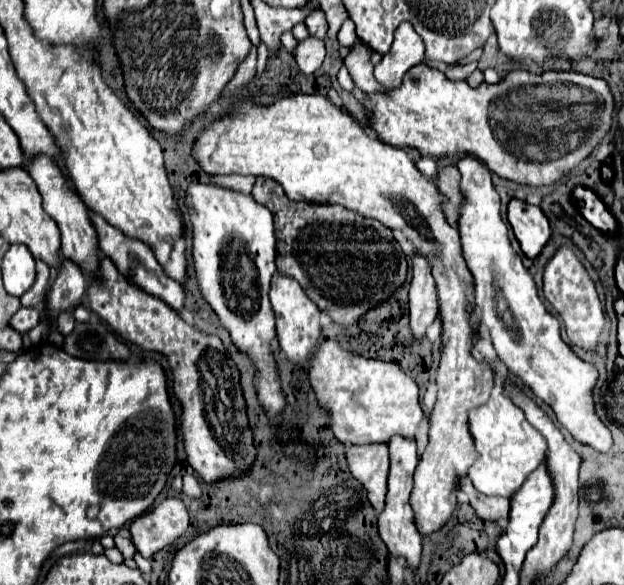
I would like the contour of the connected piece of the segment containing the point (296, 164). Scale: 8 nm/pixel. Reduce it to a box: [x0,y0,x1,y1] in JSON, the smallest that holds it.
[193,94,495,536]

